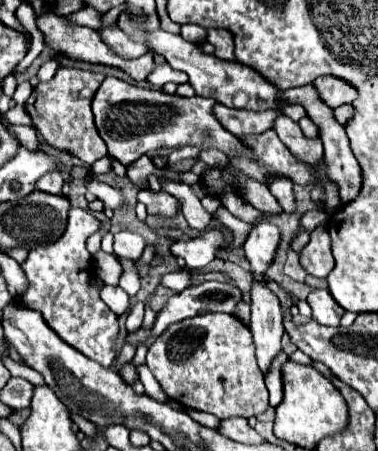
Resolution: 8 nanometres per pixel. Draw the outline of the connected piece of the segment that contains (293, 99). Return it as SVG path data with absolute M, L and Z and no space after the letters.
M305 85L305 87L295 87L295 89L287 89L283 93L277 95L277 101L281 105L303 105L307 115L311 117L311 121L319 127L319 137L323 141L325 147L325 167L327 167L327 175L329 181L333 181L337 185L339 191L339 199L341 203L349 203L357 197L357 193L361 191L361 169L357 165L357 159L353 157L351 149L349 149L349 139L345 137L345 129L343 125L339 125L333 117L333 111L327 105L321 105L321 101L317 101L317 95L313 93L313 85Z

